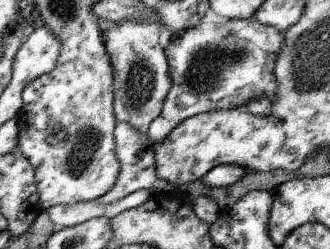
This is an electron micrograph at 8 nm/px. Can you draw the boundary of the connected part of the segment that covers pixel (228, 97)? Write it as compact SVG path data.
M245 17L228 20L224 24L195 24L178 38L169 40L163 50L168 62L170 90L162 102L160 114L144 132L148 143L162 142L170 130L193 115L216 108L238 109L250 98L258 96L268 96L271 100L276 93L274 60L282 48L283 34L272 26L264 26Z

